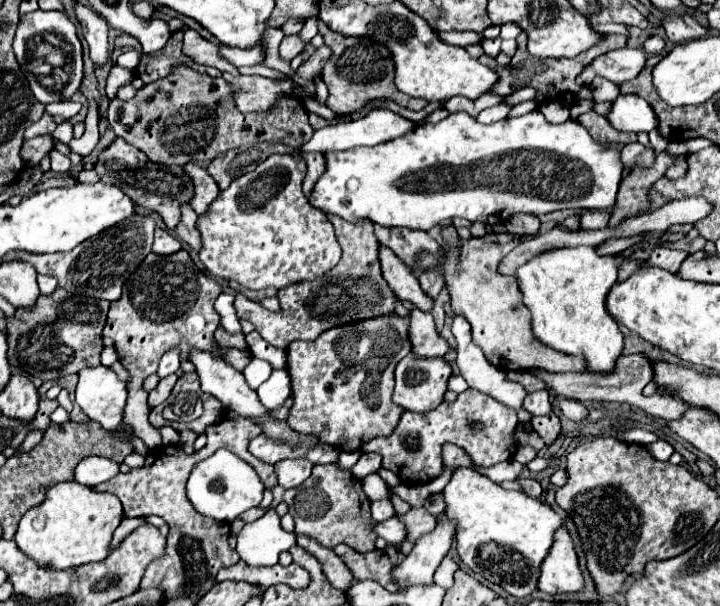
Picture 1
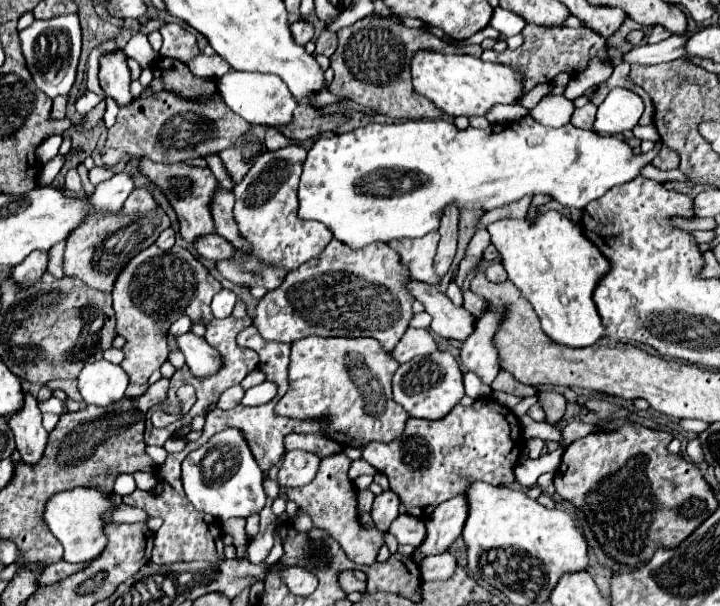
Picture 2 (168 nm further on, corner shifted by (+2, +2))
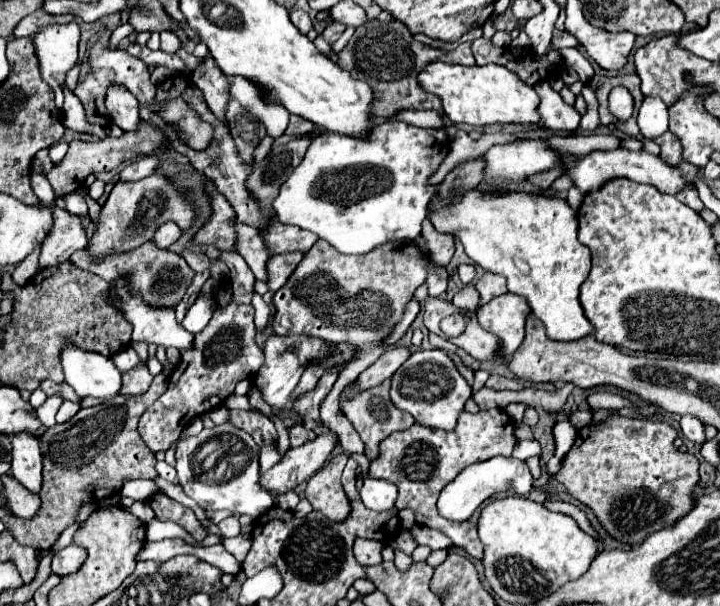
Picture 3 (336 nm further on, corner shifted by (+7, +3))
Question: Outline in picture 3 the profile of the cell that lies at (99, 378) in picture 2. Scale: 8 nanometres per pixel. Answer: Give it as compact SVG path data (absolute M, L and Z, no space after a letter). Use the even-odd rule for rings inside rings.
M63 345L61 363L65 381L79 397L109 399L121 389L121 371L109 357Z

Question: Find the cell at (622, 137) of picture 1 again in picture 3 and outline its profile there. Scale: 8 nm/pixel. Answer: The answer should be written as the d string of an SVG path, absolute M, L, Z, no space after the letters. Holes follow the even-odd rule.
M585 85L585 103L587 103L586 112L581 117L579 127L583 131L593 131L599 125L598 101L587 85Z

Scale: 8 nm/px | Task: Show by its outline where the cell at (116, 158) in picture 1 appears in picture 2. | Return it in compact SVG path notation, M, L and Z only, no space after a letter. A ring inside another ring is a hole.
M146 158L140 160L140 168L142 168L142 174L146 174L166 194L166 198L174 206L174 210L180 218L180 236L188 244L194 244L196 238L200 238L200 236L216 234L210 204L212 204L214 192L218 190L218 180L214 178L214 174L208 168L190 166L190 164L184 164L184 162L158 164L158 162L152 162L152 160L146 160Z

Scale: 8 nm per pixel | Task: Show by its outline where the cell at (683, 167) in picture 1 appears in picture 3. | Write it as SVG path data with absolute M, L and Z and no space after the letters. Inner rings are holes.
M669 131L663 133L661 137L654 139L655 143L661 147L661 153L659 157L663 161L667 161L667 165L679 165L681 163L681 153L683 153L683 147L679 145L679 139L675 135L671 135Z

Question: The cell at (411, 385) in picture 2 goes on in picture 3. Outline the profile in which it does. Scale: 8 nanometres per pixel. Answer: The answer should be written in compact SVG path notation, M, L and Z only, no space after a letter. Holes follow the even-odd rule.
M443 349L415 351L391 377L391 401L395 407L411 413L413 419L425 427L453 429L469 397L469 383L461 377L455 363Z

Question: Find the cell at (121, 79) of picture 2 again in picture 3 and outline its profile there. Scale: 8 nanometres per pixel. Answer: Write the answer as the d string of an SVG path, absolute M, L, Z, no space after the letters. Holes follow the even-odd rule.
M111 85L105 97L105 107L111 115L111 121L121 129L133 131L139 123L139 101L123 89L123 85Z

